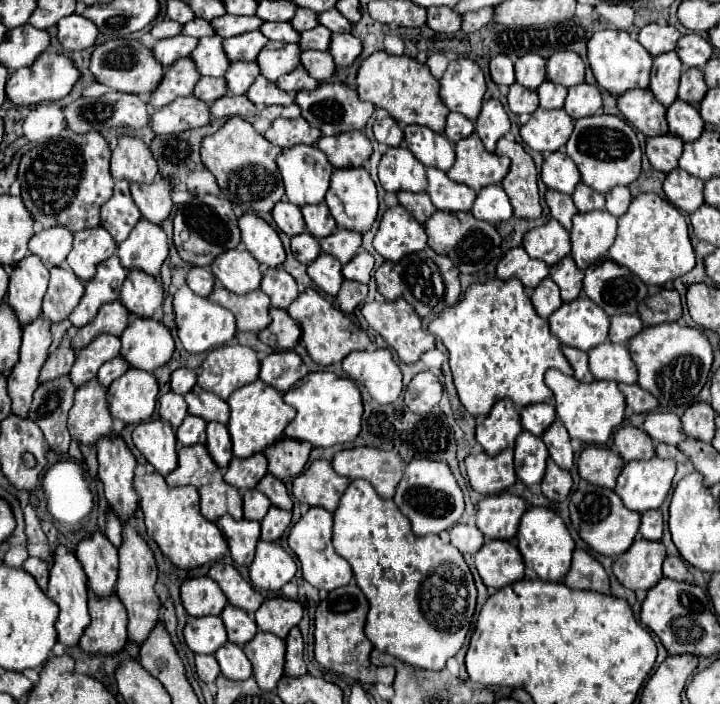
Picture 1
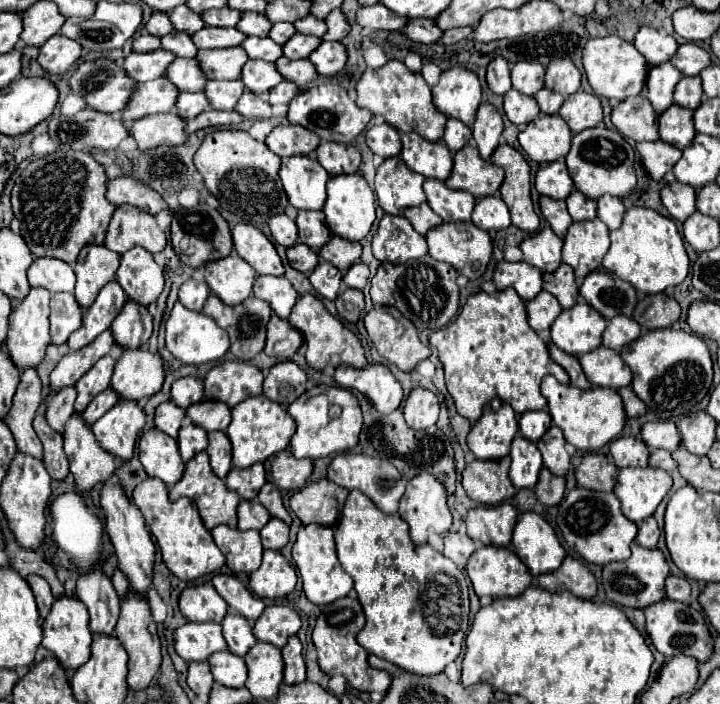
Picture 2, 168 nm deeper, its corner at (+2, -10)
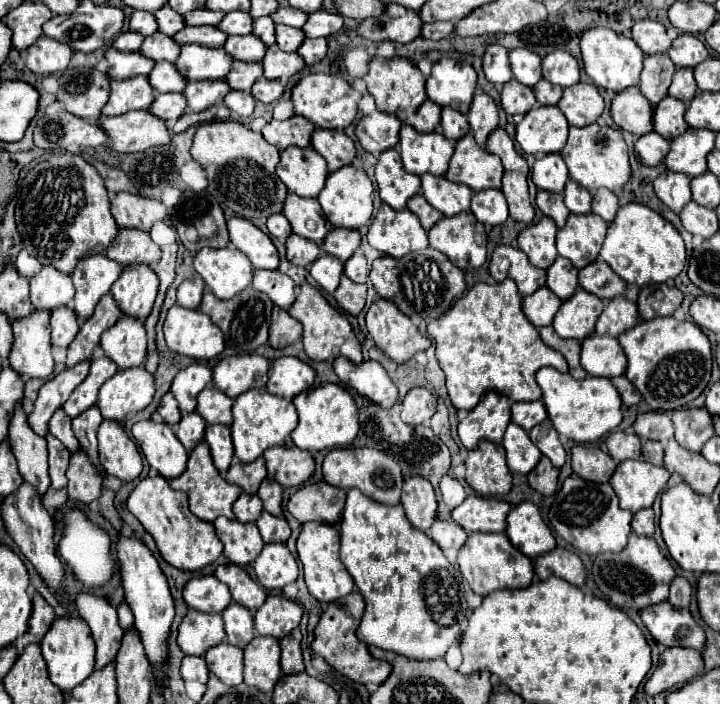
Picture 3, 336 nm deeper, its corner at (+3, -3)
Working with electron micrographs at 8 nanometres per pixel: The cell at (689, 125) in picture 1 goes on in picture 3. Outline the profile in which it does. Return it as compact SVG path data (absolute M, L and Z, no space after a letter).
M664 97L654 109L654 131L660 133L664 139L672 141L688 129L684 121L686 105L680 99Z

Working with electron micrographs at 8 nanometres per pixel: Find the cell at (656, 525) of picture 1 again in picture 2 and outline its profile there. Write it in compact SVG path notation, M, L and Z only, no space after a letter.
M653 516L645 518L641 524L639 524L639 532L637 532L637 542L645 548L655 548L657 546L657 540L659 540L659 528L657 528L657 522Z

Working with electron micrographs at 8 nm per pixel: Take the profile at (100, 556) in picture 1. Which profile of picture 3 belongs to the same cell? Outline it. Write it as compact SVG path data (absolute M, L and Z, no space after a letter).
M84 591L78 593L76 607L80 617L86 619L96 641L96 669L100 669L106 663L114 661L120 649L120 639L124 631L118 623L118 613L106 597L96 597Z

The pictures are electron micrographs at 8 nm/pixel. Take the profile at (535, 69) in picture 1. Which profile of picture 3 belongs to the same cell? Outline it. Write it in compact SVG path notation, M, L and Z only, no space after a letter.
M512 49L510 51L510 65L512 65L512 75L516 81L520 81L522 85L534 87L536 81L542 79L542 71L540 71L540 63L542 59L528 51L528 49Z

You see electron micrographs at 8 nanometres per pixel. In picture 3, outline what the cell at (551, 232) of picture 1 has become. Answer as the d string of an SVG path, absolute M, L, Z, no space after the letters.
M542 217L538 223L520 231L518 247L528 255L532 265L548 269L548 265L552 265L552 261L558 257L558 251L554 245L556 233L558 233L558 227L554 225L554 221L548 217Z

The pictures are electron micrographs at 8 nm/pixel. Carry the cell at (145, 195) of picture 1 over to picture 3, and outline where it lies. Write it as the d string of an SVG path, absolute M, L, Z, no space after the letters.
M118 229L116 239L108 245L106 255L120 265L130 263L154 263L160 259L160 247L142 229Z

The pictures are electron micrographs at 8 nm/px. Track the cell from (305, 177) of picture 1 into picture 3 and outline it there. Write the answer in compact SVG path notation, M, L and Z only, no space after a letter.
M288 147L280 153L276 175L298 197L314 199L320 195L328 169L324 157L312 147Z

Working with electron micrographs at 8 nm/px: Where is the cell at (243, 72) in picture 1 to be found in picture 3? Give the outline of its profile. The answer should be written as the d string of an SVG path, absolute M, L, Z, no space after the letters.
M214 79L214 81L192 81L186 85L182 91L188 99L188 107L192 111L204 111L216 103L222 103L222 99L228 95L230 85L224 79Z

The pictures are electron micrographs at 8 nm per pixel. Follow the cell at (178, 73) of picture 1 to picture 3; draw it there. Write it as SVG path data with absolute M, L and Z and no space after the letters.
M136 75L136 77L124 79L124 81L112 81L110 99L104 105L102 113L112 117L112 115L128 113L126 107L150 109L154 99L156 99L156 91L152 89L146 75Z

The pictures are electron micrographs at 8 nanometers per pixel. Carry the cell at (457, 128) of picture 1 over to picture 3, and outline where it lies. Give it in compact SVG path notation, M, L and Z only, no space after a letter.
M444 107L444 109L442 109L440 129L442 129L442 135L448 137L450 141L458 141L458 139L462 139L464 135L470 133L470 125L468 125L466 115L460 115L460 113L458 113L456 109L452 109L452 107Z

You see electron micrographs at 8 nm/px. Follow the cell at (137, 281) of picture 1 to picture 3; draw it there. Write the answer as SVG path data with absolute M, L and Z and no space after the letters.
M120 317L108 331L102 333L100 341L104 355L112 359L118 369L132 365L144 365L146 357L146 329L136 317Z

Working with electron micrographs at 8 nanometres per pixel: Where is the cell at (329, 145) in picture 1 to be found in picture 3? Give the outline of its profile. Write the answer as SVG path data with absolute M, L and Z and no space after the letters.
M320 129L312 133L312 147L326 159L328 163L328 171L336 171L344 165L350 165L356 149L354 149L354 141L340 131L330 131L330 129Z

